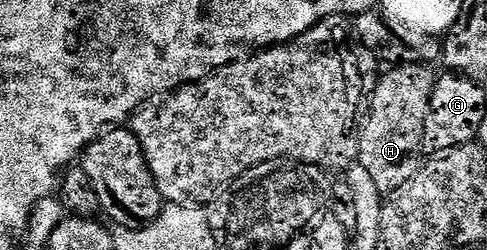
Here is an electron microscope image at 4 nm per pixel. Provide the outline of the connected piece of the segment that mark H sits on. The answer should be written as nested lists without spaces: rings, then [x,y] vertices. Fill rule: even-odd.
[[[435,64],[394,65],[380,78],[375,93],[374,88],[370,93],[365,115],[357,128],[359,141],[357,164],[373,178],[379,192],[384,194],[398,192],[401,186],[405,186],[414,178],[421,167],[419,156],[421,157],[423,152],[425,114],[429,114],[429,98],[433,94],[433,86],[437,79],[435,70],[437,70]]]

